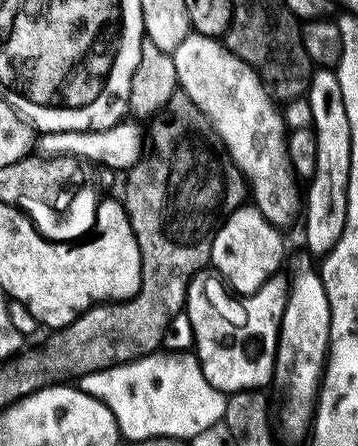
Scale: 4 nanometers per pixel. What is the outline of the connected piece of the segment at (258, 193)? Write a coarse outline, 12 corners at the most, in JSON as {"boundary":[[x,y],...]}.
{"boundary":[[191,31],[172,53],[197,108],[280,230],[299,219],[288,127],[251,64]]}

